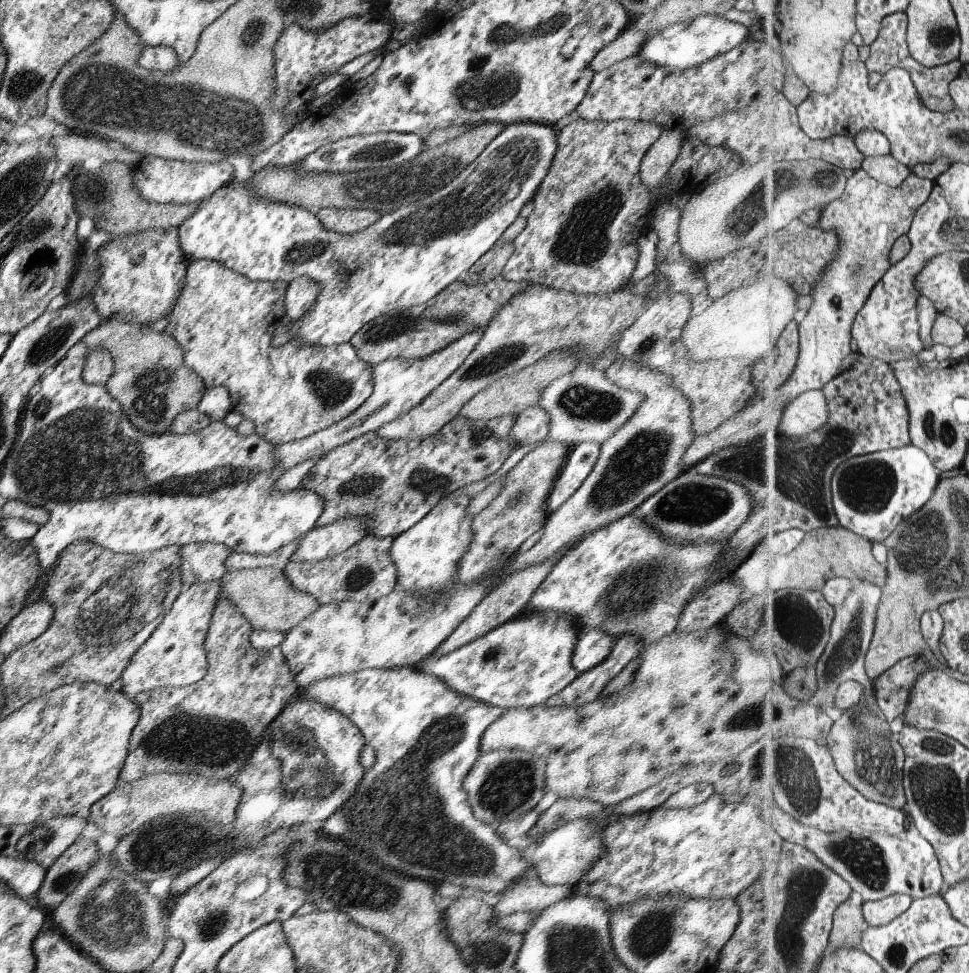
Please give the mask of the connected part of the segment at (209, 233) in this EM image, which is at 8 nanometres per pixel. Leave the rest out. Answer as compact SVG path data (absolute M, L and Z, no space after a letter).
M515 122L515 124L509 124L509 126L504 126L504 130L497 134L496 138L493 138L492 142L489 142L489 145L481 152L481 155L478 158L475 158L473 162L471 162L465 170L461 172L457 176L457 178L453 178L450 180L449 183L446 184L446 186L443 186L439 188L437 191L434 191L433 194L427 194L425 198L419 198L417 202L413 203L407 203L403 204L402 206L399 206L397 210L390 211L389 214L380 214L379 218L373 222L373 224L369 224L369 226L365 226L363 230L359 230L359 232L355 232L355 234L338 234L337 232L332 232L329 230L326 230L319 224L319 220L317 220L316 216L313 216L313 214L310 214L307 209L298 207L297 205L293 204L289 199L284 199L281 197L279 202L273 202L273 200L267 200L267 198L257 198L253 192L251 192L251 188L249 188L249 184L247 182L229 182L226 186L223 186L223 188L219 188L219 190L215 190L211 196L209 196L207 199L205 199L205 202L201 202L199 206L197 206L197 210L179 226L177 230L177 240L179 244L179 250L181 250L181 253L183 254L184 259L187 262L191 261L199 261L199 260L211 260L214 262L217 262L218 264L221 264L224 268L227 268L228 270L231 270L231 272L237 272L237 274L241 274L241 276L245 276L245 278L249 278L251 281L257 281L257 282L283 282L285 284L288 284L291 282L291 280L295 280L295 278L301 278L301 276L307 276L307 278L311 278L313 282L317 282L319 284L319 294L317 294L317 298L315 298L315 304L311 306L311 310L309 312L305 312L301 318L297 318L295 322L290 326L288 330L285 332L290 333L290 339L287 340L287 342L291 342L291 340L299 340L299 344L301 346L337 346L337 344L345 344L345 342L348 342L352 337L353 334L357 333L357 330L360 330L364 325L367 325L367 322L371 322L375 320L375 318L379 318L381 315L389 315L394 314L395 312L399 312L402 310L405 310L407 308L413 308L413 306L419 306L421 304L425 304L429 302L429 300L433 299L433 296L437 296L445 288L445 286L449 286L449 284L452 284L454 281L458 281L461 278L461 275L465 273L491 246L494 246L496 243L500 241L500 237L503 235L503 232L515 221L515 218L517 218L519 214L519 210L521 210L521 207L523 204L525 204L527 201L531 199L531 196L535 194L535 190L537 190L537 186L541 184L541 178L549 172L549 166L551 166L551 160L553 160L553 156L555 156L555 152L557 152L557 132L555 132L554 128L552 126L543 126L543 124L531 124L531 122Z

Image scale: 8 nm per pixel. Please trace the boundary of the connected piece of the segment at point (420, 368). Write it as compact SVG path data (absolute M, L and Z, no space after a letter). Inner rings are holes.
M479 326L473 332L463 334L461 338L457 338L442 350L434 354L425 356L424 358L415 358L411 360L403 358L388 359L384 362L379 362L371 368L371 382L373 389L371 395L357 410L351 412L349 416L331 424L325 430L319 430L315 434L303 438L303 440L295 440L295 442L287 442L287 444L275 445L273 448L273 456L277 458L277 470L291 469L293 466L310 460L314 457L321 457L327 452L347 444L349 440L355 440L367 432L378 430L383 424L388 424L394 419L401 417L403 414L412 410L421 400L425 399L445 378L448 378L459 366L461 362L467 358L471 350L475 348L477 342L481 340L483 331L486 326Z

